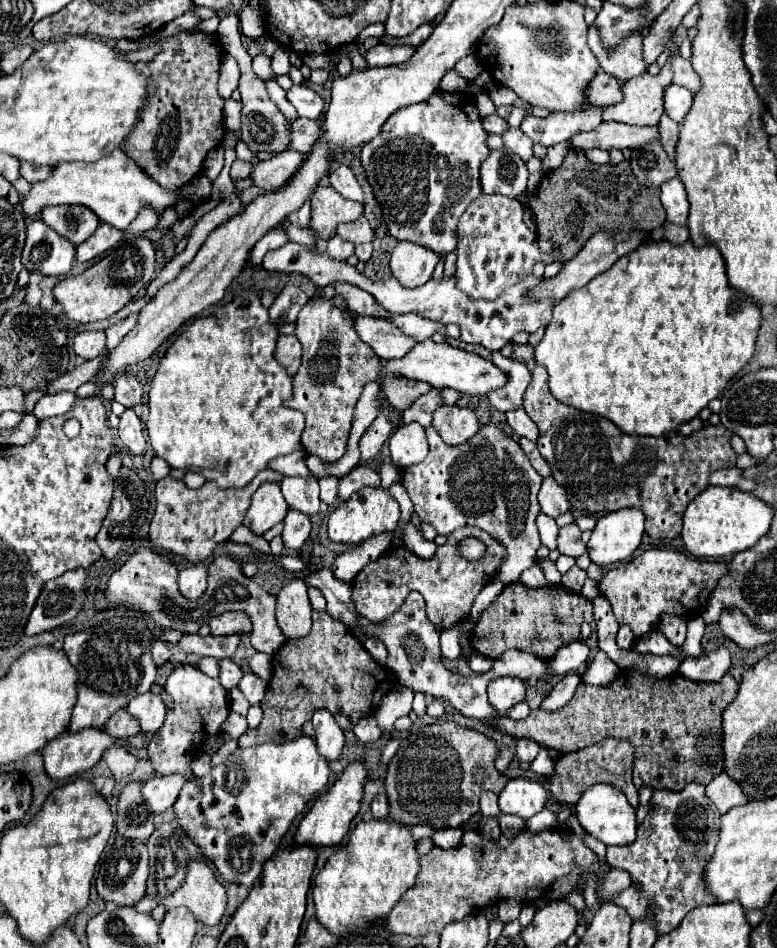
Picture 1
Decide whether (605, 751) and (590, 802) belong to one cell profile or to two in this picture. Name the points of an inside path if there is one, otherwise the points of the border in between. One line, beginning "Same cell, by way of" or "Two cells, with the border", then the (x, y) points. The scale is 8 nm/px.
Two cells, with the border (573, 807), (581, 799), (582, 794), (587, 789), (593, 787), (593, 785), (609, 784), (615, 787), (615, 789), (622, 791), (629, 805), (636, 810)

